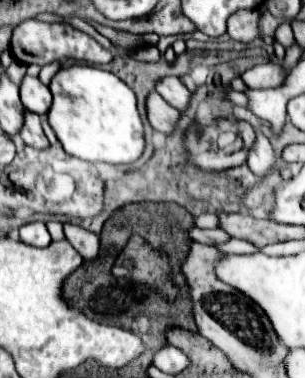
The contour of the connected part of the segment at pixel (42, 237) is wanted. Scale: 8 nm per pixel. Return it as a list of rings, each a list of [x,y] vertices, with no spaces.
[[[43,222],[23,224],[23,226],[19,228],[19,238],[21,238],[23,242],[27,242],[27,244],[31,244],[31,246],[39,246],[39,248],[49,246],[49,242],[51,242],[51,236],[49,236],[49,232],[47,232],[47,228],[45,228]]]

